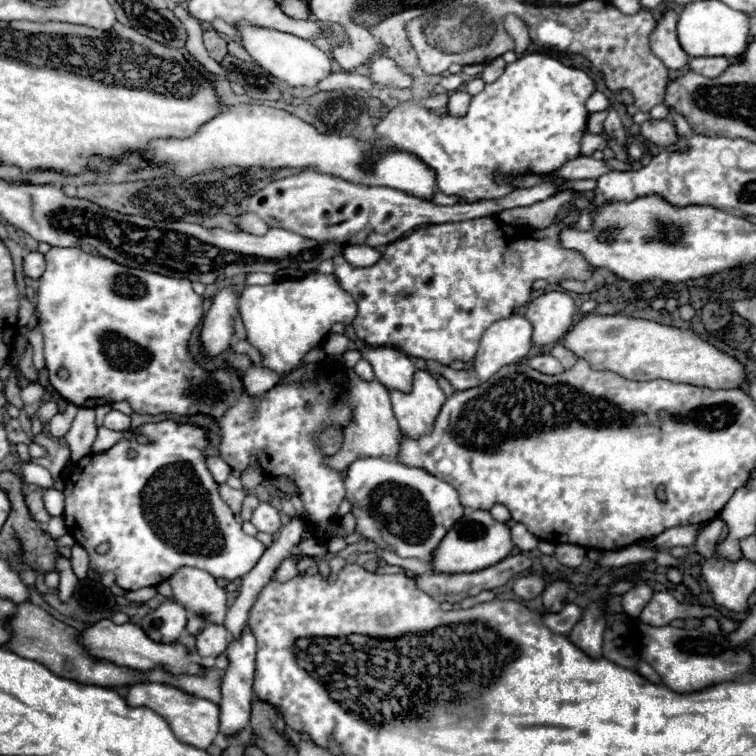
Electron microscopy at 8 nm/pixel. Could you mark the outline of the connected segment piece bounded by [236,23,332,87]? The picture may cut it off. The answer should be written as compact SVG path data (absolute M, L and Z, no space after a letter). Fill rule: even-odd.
M242 23L236 27L242 37L244 37L244 49L250 53L250 57L264 67L268 73L272 73L276 79L290 87L316 87L320 79L326 79L330 75L330 57L320 51L316 45L312 45L306 39L300 39L290 33L282 31L272 31L272 29L262 29L262 27L252 27Z

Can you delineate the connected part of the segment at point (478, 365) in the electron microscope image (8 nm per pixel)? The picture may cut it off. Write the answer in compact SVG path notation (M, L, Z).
M514 313L492 323L480 339L480 347L474 359L476 375L480 375L480 381L486 381L500 367L524 359L530 347L532 323L524 315Z

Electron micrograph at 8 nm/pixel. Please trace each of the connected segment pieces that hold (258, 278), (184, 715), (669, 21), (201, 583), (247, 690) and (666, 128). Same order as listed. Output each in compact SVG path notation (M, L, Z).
M250 273L250 275L246 275L246 285L270 285L274 281L276 281L276 277L268 275L268 273Z
M134 683L128 689L126 695L126 703L130 707L148 707L154 713L158 713L160 717L166 719L166 723L170 725L172 733L188 745L194 745L198 749L208 749L214 741L214 737L218 735L218 705L208 701L208 699L200 699L196 695L184 693L172 685L166 683Z
M666 11L662 15L662 19L658 21L658 27L656 27L656 31L652 33L652 39L650 39L654 55L670 71L684 69L688 65L688 61L690 61L690 57L684 53L684 49L678 43L676 21L678 21L678 15L674 11Z
M180 567L168 579L174 599L194 613L206 613L208 621L222 623L226 617L226 591L216 585L216 579L196 567Z
M246 627L242 631L242 635L234 641L230 641L230 645L226 647L226 655L228 655L228 667L222 675L222 701L220 701L220 733L224 735L234 735L242 729L248 727L248 719L250 719L250 707L252 707L252 679L254 679L254 655L256 655L256 639L250 631L250 627Z
M654 119L644 121L640 125L640 135L644 139L648 139L648 141L652 141L656 145L664 145L664 147L676 143L676 139L678 139L674 125L670 121L664 121L664 119L660 119L660 121L654 121Z

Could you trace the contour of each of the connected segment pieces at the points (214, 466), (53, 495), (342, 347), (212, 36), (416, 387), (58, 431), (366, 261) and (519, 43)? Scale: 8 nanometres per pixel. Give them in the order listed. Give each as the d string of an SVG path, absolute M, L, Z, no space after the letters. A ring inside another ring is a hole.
M208 457L208 469L214 475L216 483L224 483L226 477L230 475L230 471L232 471L230 465L226 461L222 461L220 457Z
M46 489L44 495L42 495L42 501L44 501L44 507L46 511L54 517L54 515L62 515L64 513L64 495L60 491L54 491L54 489Z
M330 333L326 335L326 339L322 341L322 351L328 355L342 355L348 349L348 335L340 335L340 333Z
M204 31L204 45L206 45L206 51L208 55L216 61L216 63L222 63L222 59L228 55L228 43L220 37L220 33L216 31Z
M426 369L414 373L412 389L408 393L390 391L392 407L400 431L408 437L420 437L432 431L432 423L446 399L434 375Z
M58 413L52 417L52 421L48 423L48 429L50 429L50 435L56 437L56 439L62 439L66 433L68 433L68 427L72 425L72 419L74 415L72 413Z
M352 245L352 247L344 247L344 257L348 259L348 263L352 263L356 267L370 267L370 265L378 263L378 259L382 255L374 247L368 247L368 245Z
M514 15L506 17L504 25L506 25L508 33L512 35L512 39L516 41L516 49L514 49L514 53L516 53L518 57L520 57L520 55L524 55L524 53L526 53L526 49L528 49L528 45L530 45L528 27L526 27L526 25L524 25L520 19L516 19Z

